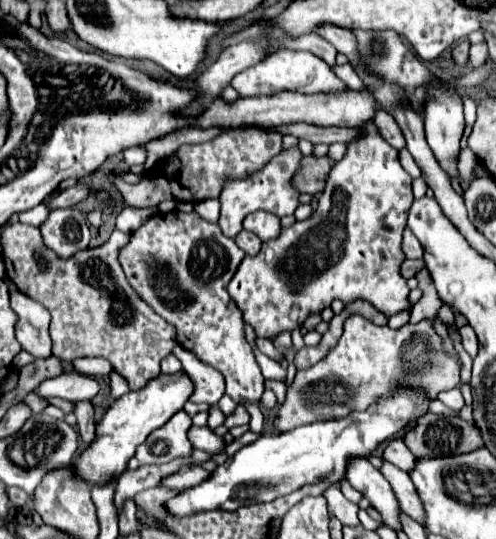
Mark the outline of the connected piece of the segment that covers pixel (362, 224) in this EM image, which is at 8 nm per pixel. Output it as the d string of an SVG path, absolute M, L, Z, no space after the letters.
M366 121L358 129L362 129L362 137L346 143L346 155L330 169L326 187L318 199L318 209L310 219L296 221L292 227L282 229L276 239L262 245L256 257L244 257L228 285L228 293L238 303L244 321L254 327L256 337L272 341L284 331L292 333L300 329L310 315L320 315L324 307L330 307L334 299L344 303L364 299L388 317L412 307L408 303L410 289L400 275L400 263L404 261L400 241L406 227L406 209L410 201L414 201L412 177L402 169L398 151L382 139L374 121Z

